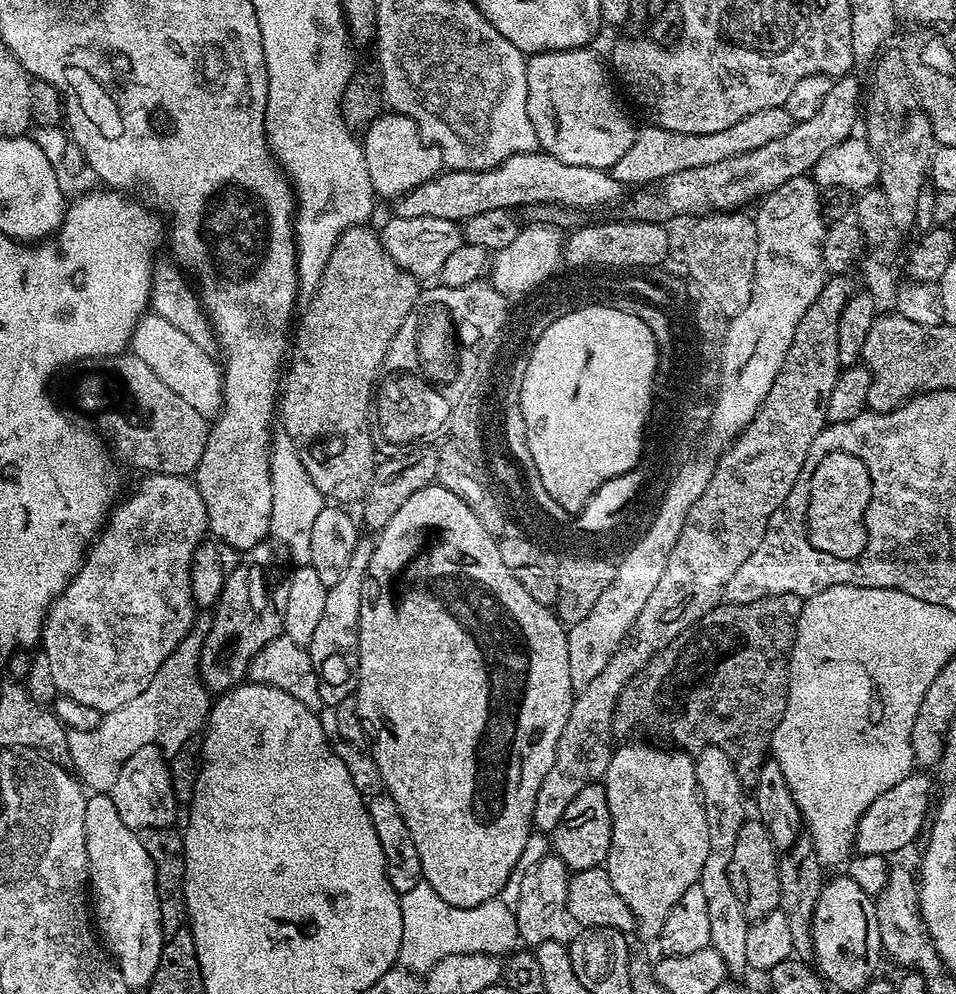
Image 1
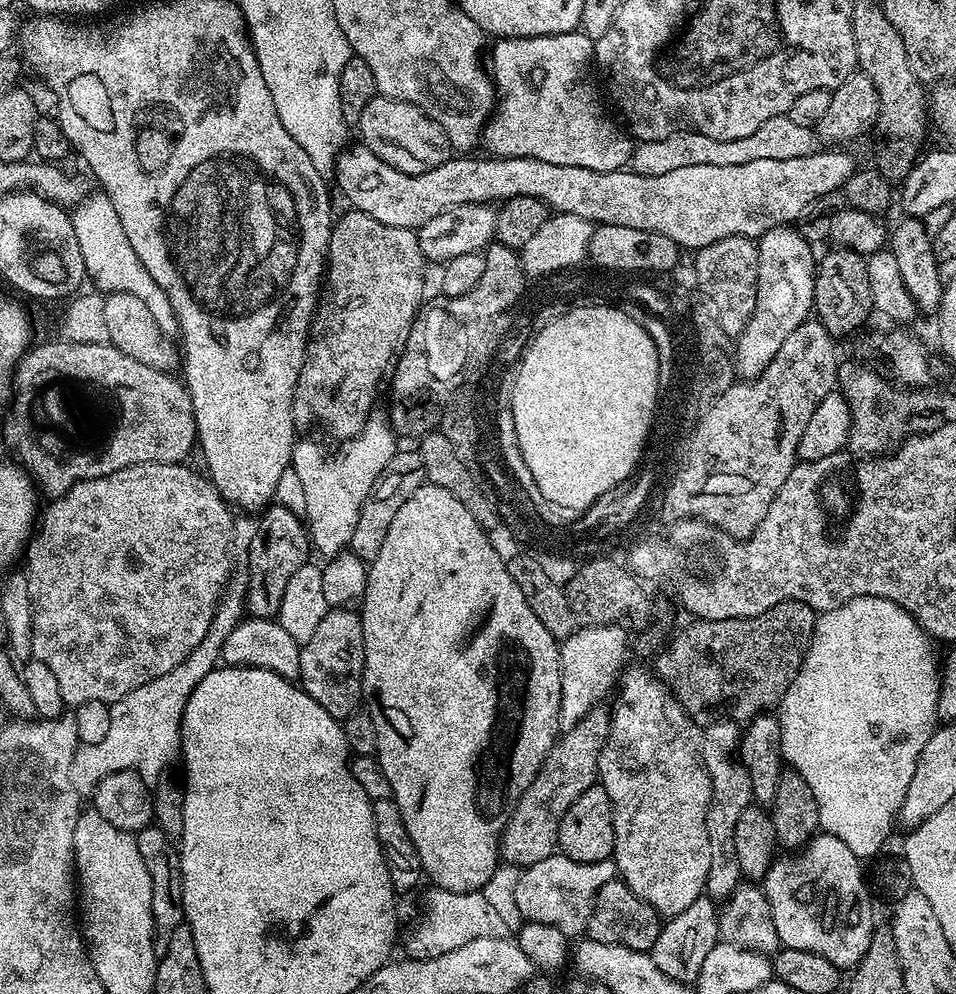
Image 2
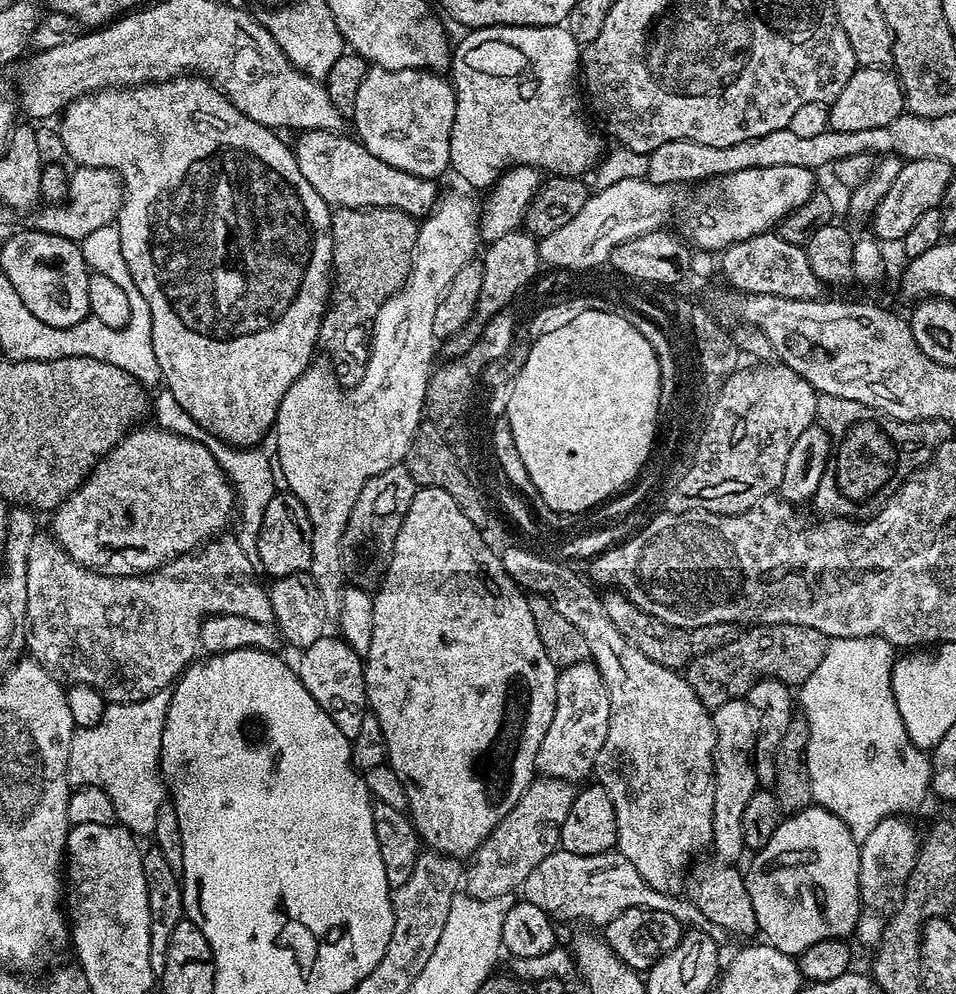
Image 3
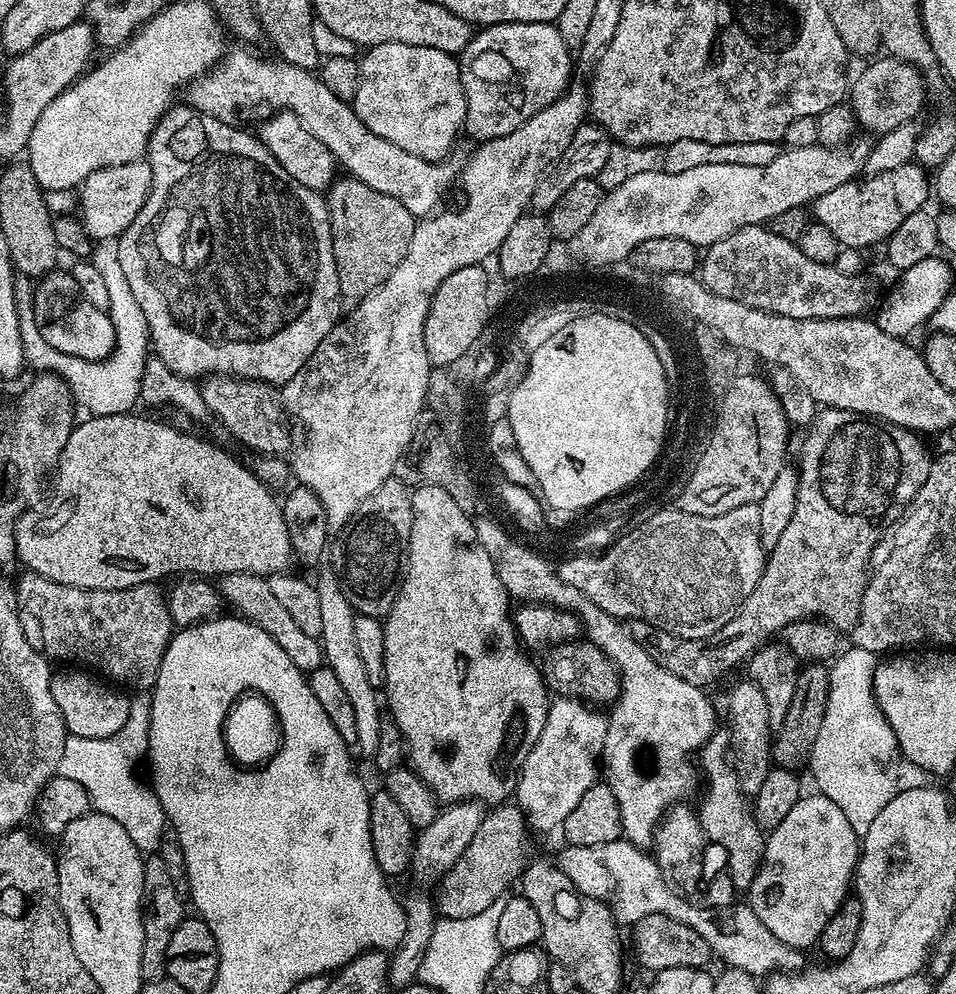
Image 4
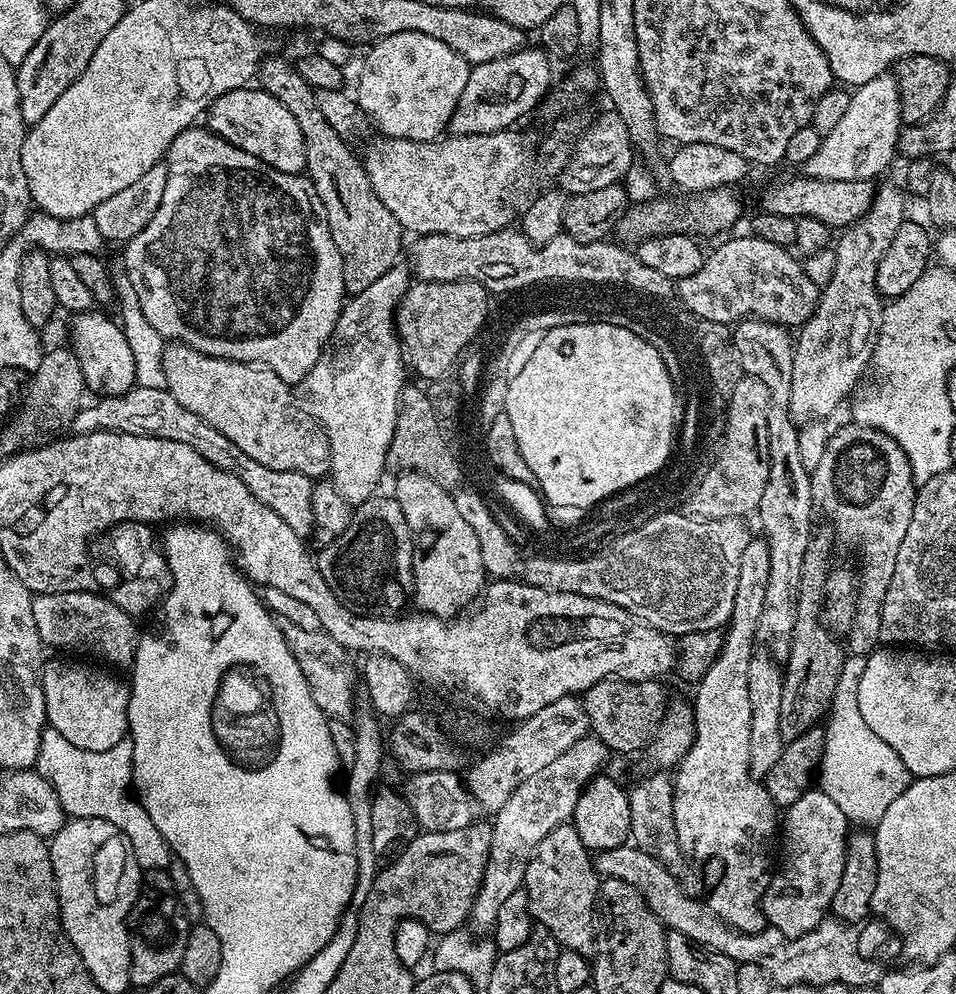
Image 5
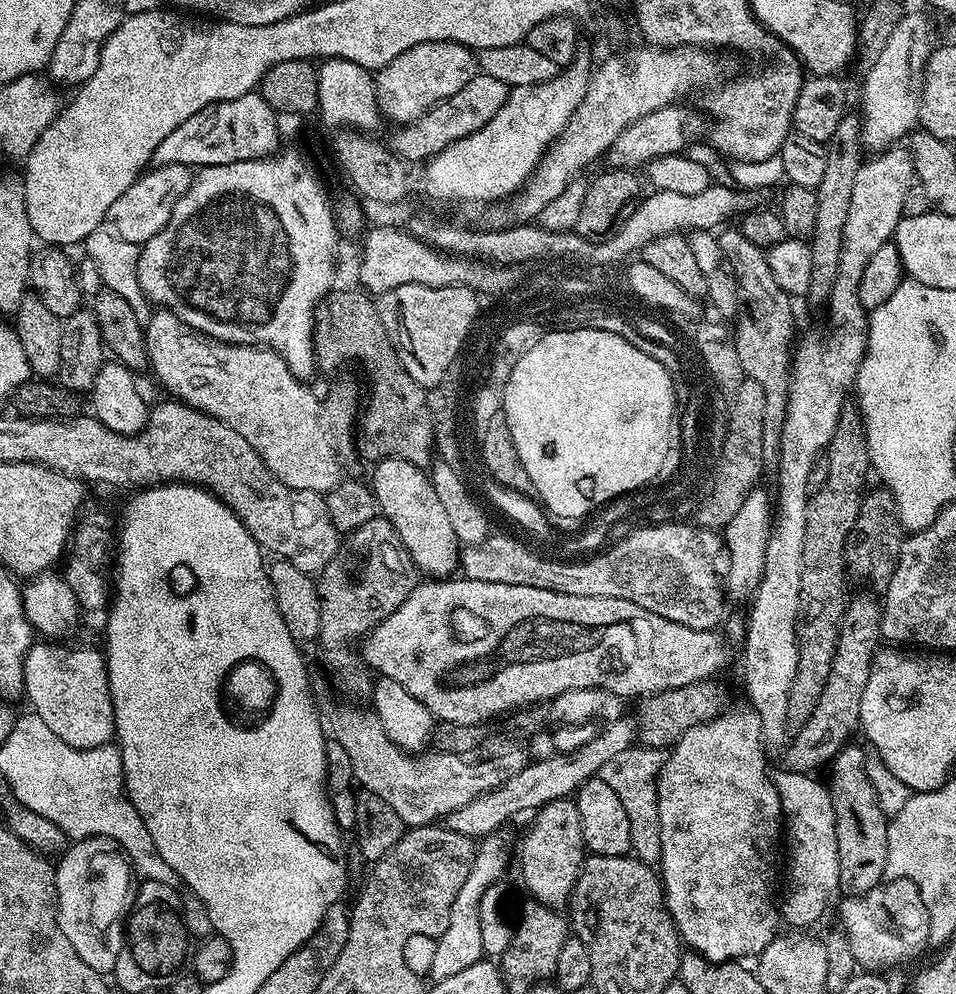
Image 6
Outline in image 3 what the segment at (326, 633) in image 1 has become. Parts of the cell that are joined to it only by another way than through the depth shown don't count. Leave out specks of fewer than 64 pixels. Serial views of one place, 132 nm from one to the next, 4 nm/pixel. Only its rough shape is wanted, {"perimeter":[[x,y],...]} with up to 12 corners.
{"perimeter":[[339,635],[299,653],[310,698],[353,741],[369,711],[364,661]]}

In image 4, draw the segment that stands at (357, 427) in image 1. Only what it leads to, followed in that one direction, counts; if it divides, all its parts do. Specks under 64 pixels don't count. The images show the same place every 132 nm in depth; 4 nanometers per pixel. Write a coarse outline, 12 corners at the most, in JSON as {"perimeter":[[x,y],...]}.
{"perimeter":[[347,174],[326,203],[340,299],[394,274],[418,220]]}

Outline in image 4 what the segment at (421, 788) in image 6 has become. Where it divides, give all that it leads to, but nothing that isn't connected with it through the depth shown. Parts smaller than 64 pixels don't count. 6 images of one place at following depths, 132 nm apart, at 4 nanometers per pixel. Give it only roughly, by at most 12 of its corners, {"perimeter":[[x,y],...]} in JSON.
{"perimeter":[[219,577],[218,591],[243,619],[286,650],[300,672],[324,664],[306,634],[274,598],[265,577]]}

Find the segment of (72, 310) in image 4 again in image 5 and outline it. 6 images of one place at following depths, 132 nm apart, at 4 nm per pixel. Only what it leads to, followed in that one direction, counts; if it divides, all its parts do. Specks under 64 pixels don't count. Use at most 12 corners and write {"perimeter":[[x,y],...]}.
{"perimeter":[[100,310],[71,317],[70,347],[89,393],[123,396],[134,359]]}

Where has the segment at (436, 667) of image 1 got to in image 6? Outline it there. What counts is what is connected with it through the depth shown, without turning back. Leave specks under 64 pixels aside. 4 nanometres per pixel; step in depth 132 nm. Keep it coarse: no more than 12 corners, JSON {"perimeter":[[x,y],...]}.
{"perimeter":[[375,461],[379,515],[428,578],[460,567],[462,545],[425,469]]}

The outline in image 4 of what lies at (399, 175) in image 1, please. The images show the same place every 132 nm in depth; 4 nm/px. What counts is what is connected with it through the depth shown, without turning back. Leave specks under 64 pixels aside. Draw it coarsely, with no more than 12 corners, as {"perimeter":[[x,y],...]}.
{"perimeter":[[379,44],[350,102],[378,138],[445,159],[466,118],[451,52]]}

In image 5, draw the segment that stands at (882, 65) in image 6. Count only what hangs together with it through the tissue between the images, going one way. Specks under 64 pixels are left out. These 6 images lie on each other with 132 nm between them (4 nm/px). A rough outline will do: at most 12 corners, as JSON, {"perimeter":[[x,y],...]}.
{"perimeter":[[895,75],[852,92],[807,175],[875,181],[897,159]]}

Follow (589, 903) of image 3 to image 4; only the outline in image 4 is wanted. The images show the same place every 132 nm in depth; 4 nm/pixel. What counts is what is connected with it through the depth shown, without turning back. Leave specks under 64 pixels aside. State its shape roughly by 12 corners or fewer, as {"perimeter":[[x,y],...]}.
{"perimeter":[[568,844],[558,863],[617,925],[666,914],[729,968],[798,972],[747,903],[723,911],[674,894],[645,849]]}

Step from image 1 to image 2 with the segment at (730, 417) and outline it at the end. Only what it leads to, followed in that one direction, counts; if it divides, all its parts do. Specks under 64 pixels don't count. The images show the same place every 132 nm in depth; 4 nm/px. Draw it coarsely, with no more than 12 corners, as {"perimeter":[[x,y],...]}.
{"perimeter":[[796,226],[758,238],[742,372],[760,376],[814,308],[818,263]]}

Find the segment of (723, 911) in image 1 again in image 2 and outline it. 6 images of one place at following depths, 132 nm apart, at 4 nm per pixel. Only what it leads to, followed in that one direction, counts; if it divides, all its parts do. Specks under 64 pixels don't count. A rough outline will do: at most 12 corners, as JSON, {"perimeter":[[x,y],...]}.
{"perimeter":[[705,723],[700,760],[712,783],[706,892],[742,883],[734,825],[753,803],[740,764],[742,728]]}

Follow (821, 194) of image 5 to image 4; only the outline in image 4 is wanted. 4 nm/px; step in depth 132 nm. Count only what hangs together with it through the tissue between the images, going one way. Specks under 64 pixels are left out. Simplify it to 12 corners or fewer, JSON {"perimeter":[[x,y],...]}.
{"perimeter":[[913,162],[812,201],[841,248],[883,245],[921,211],[930,176]]}

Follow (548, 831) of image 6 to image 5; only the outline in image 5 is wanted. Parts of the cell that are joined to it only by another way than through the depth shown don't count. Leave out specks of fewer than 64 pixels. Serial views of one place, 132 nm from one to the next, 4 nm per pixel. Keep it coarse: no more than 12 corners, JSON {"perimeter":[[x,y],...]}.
{"perimeter":[[572,823],[538,842],[533,921],[586,957],[596,947],[593,857]]}

